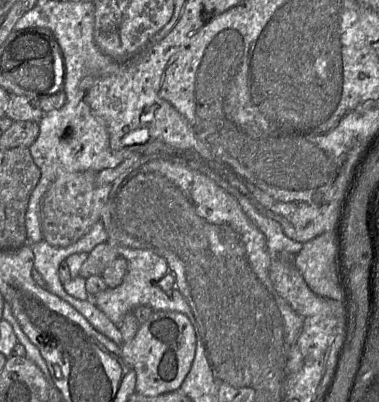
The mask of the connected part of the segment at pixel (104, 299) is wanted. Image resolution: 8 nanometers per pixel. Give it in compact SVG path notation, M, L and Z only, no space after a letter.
M116 246L119 256L127 261L127 272L122 283L115 288L106 290L92 297L93 304L102 311L116 326L123 321L125 315L133 311L137 306L150 306L154 311L174 311L186 315L194 325L197 332L198 325L193 316L190 305L180 293L169 282L170 274L167 261L148 249L135 249L125 246Z

